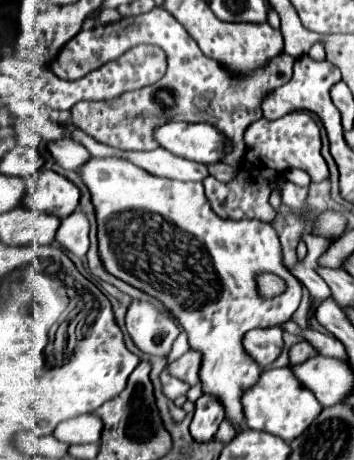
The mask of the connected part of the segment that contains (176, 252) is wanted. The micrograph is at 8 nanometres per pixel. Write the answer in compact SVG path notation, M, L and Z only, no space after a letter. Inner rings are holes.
M92 157L80 169L80 173L92 193L92 203L96 207L100 259L106 271L156 297L178 319L182 329L188 333L190 347L200 347L200 351L204 351L204 367L200 369L204 393L220 395L220 401L226 409L226 419L230 419L234 427L240 427L244 421L240 397L244 391L248 391L248 387L252 387L252 383L260 379L262 373L260 367L248 359L248 355L244 355L242 337L252 329L266 329L288 321L302 299L302 285L296 283L288 271L284 271L282 249L276 231L270 223L254 219L226 221L212 211L202 183L156 177L126 159ZM262 273L272 273L284 279L286 291L274 299L262 299L256 285L256 277Z

